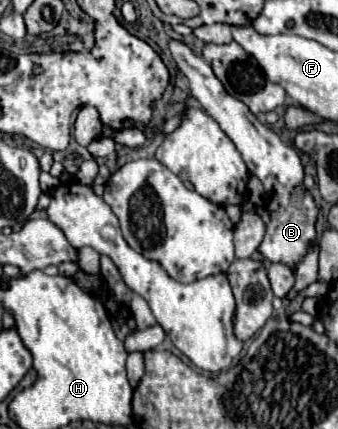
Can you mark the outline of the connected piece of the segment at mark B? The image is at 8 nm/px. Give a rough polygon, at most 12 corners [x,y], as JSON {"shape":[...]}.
{"shape":[[170,41],[190,93],[264,185],[258,249],[296,269],[318,207],[298,151],[228,95],[202,57]]}

